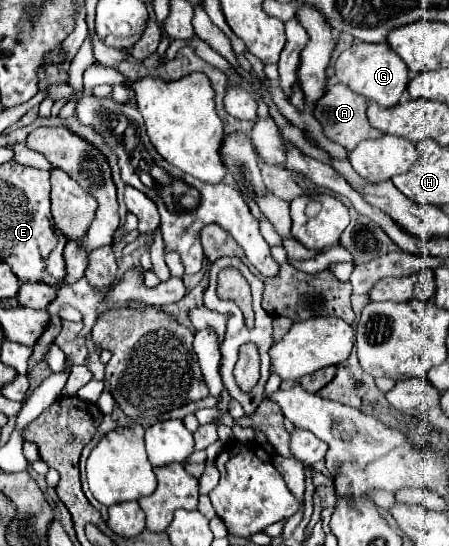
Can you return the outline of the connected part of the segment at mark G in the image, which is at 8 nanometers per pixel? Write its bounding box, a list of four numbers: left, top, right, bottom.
[334,43,408,107]

